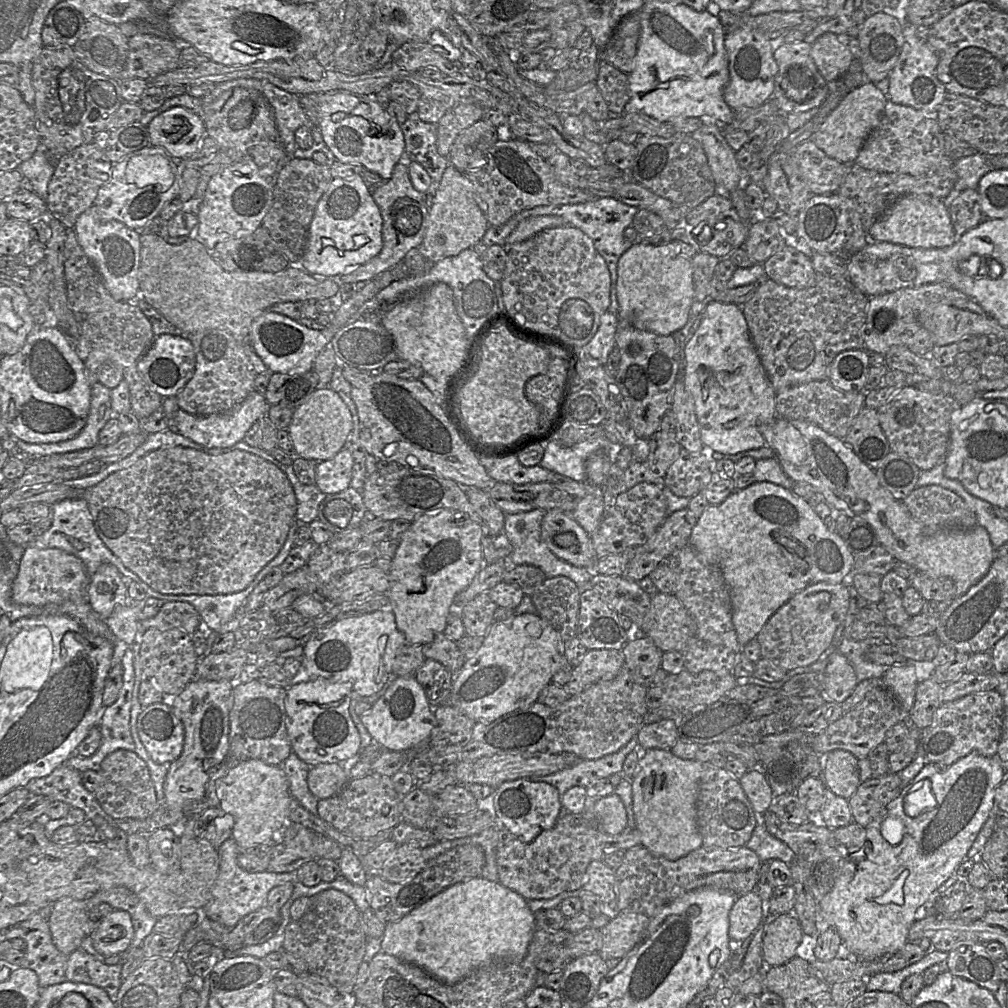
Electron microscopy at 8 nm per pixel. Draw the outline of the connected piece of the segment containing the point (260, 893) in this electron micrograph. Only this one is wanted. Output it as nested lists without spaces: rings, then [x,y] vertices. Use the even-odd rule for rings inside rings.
[[[231,837],[225,840],[217,850],[220,859],[219,872],[211,889],[210,900],[203,907],[203,910],[210,920],[219,922],[227,928],[233,928],[248,914],[267,906],[267,895],[272,888],[287,882],[295,883],[298,881],[296,872],[263,871],[250,873],[245,871],[237,863],[241,849]]]

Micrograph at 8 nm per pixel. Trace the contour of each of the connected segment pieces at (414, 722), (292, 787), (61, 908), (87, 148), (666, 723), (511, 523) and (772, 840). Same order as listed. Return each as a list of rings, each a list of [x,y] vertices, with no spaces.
[[[414,675],[398,676],[371,707],[360,716],[364,727],[378,745],[385,750],[402,751],[418,746],[428,738],[435,726],[433,707],[429,704],[423,687]]]
[[[292,751],[282,764],[291,797],[310,813],[317,815],[318,799],[311,793],[307,783],[309,768],[310,766]]]
[[[62,898],[51,905],[49,928],[57,949],[70,956],[90,932],[85,901]]]
[[[93,142],[78,146],[58,156],[55,161],[55,170],[48,183],[46,196],[49,217],[57,219],[67,229],[73,228],[77,217],[94,205],[98,190],[111,177],[113,165],[105,151]]]
[[[677,717],[644,724],[636,737],[642,748],[671,750],[678,740]]]
[[[534,509],[527,512],[505,514],[503,531],[512,547],[508,562],[511,566],[523,564],[536,566],[544,572],[546,578],[566,576],[574,581],[578,588],[583,591],[585,590],[584,587],[590,587],[590,581],[594,572],[592,569],[574,566],[563,561],[548,548],[541,537],[541,523],[545,512],[542,509]]]
[[[756,825],[746,847],[756,852],[762,862],[779,859],[790,865],[796,857],[793,850],[771,835],[765,825]]]

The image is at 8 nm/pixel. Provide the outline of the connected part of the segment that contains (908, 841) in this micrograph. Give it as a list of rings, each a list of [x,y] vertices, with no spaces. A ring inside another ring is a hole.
[[[971,752],[949,766],[926,764],[918,775],[906,785],[900,795],[887,806],[886,817],[895,817],[904,825],[904,835],[898,845],[891,845],[881,834],[883,821],[874,821],[866,829],[866,841],[862,848],[848,848],[849,856],[836,877],[833,888],[820,902],[822,917],[834,927],[843,941],[847,954],[856,954],[859,959],[874,960],[900,951],[908,940],[908,931],[915,919],[916,911],[922,906],[967,859],[967,853],[986,822],[995,803],[996,788],[1003,782],[1004,770],[998,755],[986,757]],[[924,779],[932,782],[936,806],[917,817],[909,817],[904,811],[904,801],[909,793],[917,789],[917,783]],[[864,849],[865,858],[855,862],[852,853]]]

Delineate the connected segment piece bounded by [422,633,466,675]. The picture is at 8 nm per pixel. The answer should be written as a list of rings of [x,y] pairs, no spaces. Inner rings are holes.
[[[443,633],[437,634],[430,643],[422,645],[422,648],[425,659],[432,659],[441,663],[455,675],[466,661],[456,642],[449,640]]]

